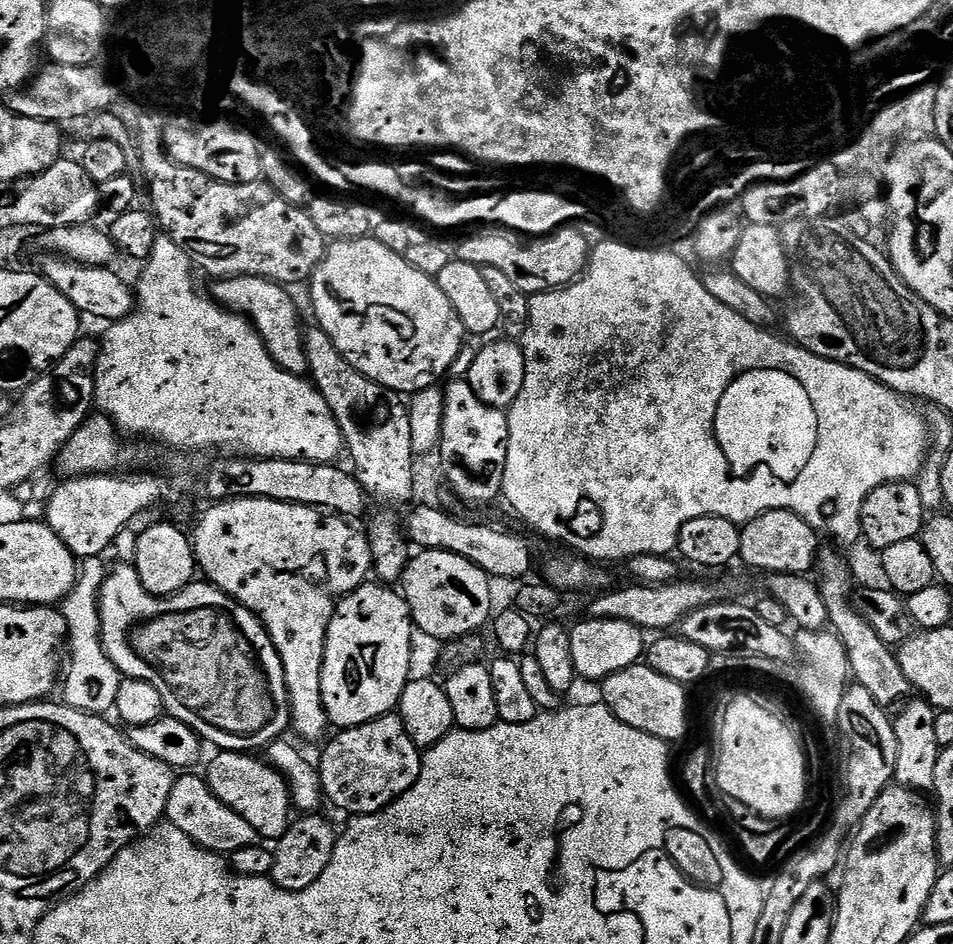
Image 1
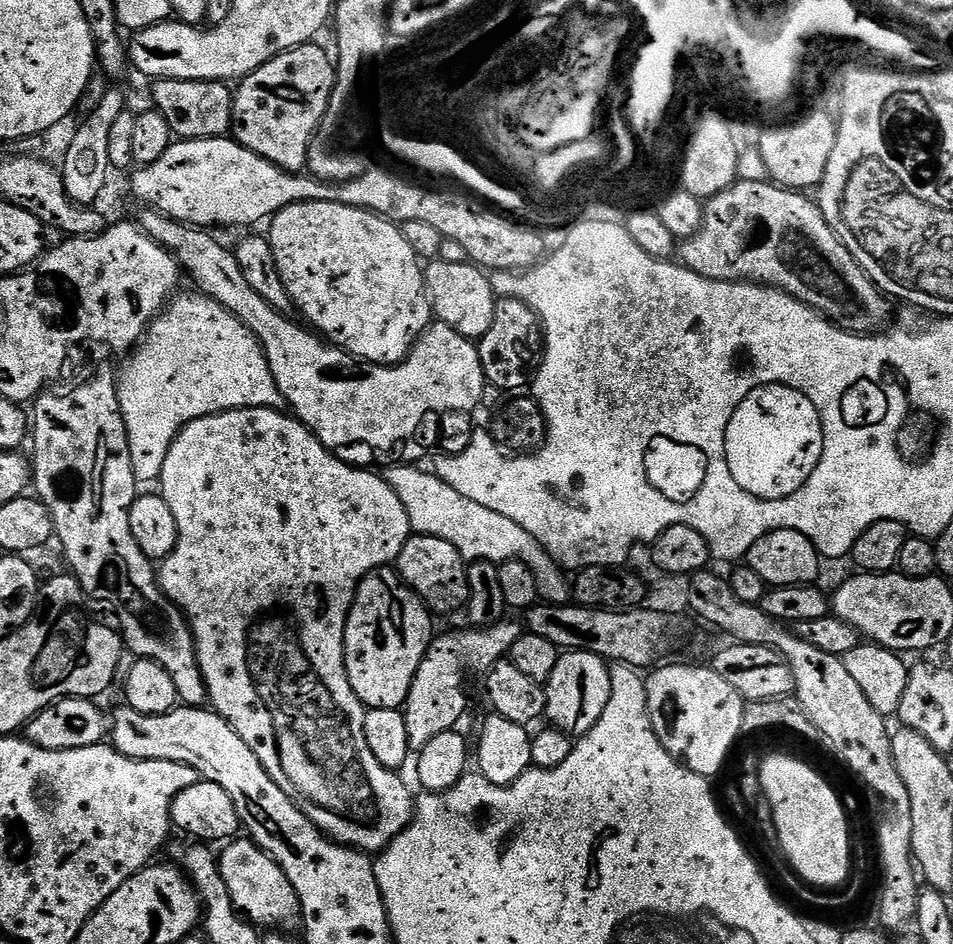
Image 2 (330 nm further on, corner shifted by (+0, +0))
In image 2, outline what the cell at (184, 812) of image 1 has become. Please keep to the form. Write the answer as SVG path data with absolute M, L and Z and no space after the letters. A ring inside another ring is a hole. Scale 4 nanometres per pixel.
M240 839L225 843L221 847L224 849L218 852L222 882L226 882L237 912L256 926L280 926L276 924L288 924L292 919L297 919L300 916L300 900L282 866L278 866L278 862L274 862L274 858L263 852L252 839Z

